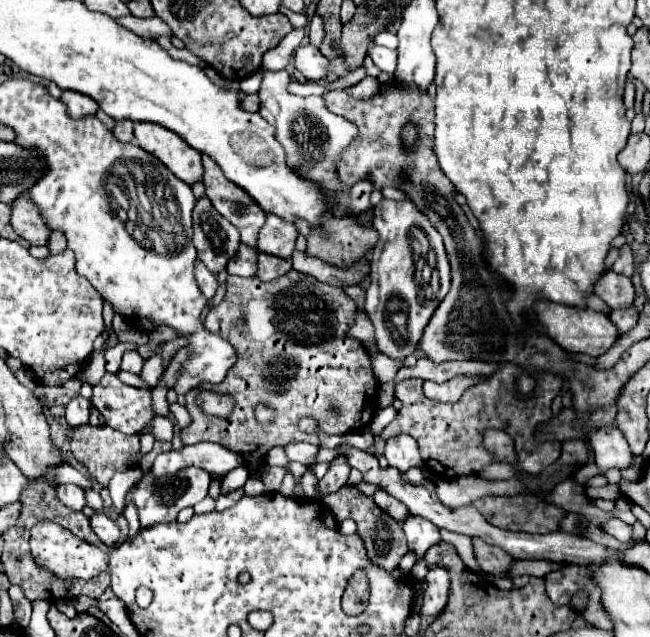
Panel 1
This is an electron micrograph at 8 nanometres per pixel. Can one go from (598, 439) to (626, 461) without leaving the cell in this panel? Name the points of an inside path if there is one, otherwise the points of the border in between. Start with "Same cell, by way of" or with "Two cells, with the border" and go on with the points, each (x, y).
Same cell, by way of (611, 454)

